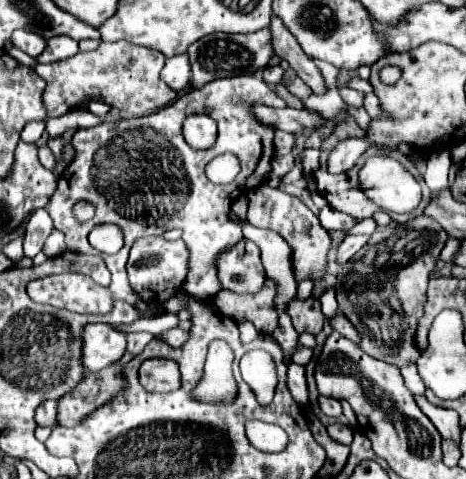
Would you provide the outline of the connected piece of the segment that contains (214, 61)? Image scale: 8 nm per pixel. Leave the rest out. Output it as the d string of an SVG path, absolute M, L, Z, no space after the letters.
M260 29L246 35L230 35L230 33L210 33L188 47L192 77L196 81L210 81L220 77L236 77L236 75L252 75L258 69L266 67L270 59L276 55L272 47L270 29Z

